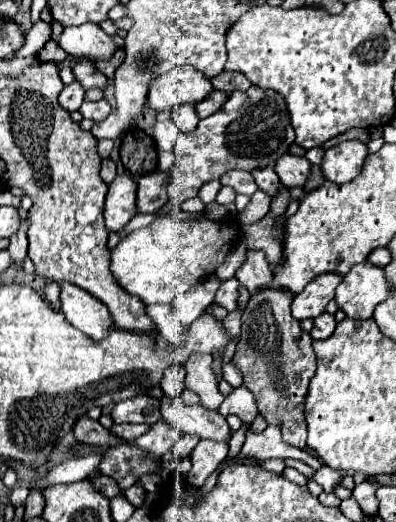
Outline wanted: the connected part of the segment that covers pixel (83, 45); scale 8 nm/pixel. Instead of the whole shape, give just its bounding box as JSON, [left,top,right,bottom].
[59,23,115,59]

